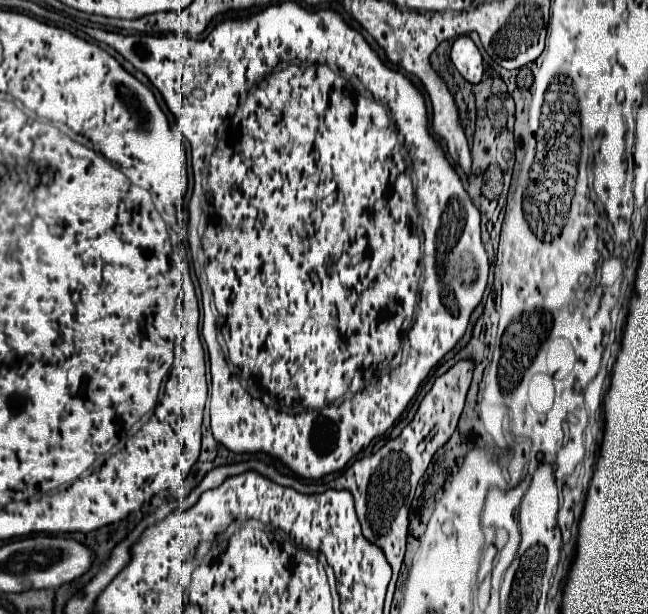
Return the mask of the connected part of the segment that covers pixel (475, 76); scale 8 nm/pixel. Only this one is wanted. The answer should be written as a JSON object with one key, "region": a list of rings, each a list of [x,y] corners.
{"region":[[[458,37],[452,45],[452,63],[460,75],[470,83],[480,83],[484,77],[484,59],[470,37]]]}

